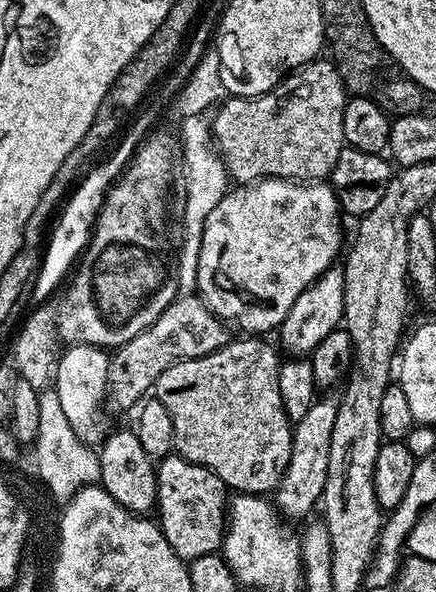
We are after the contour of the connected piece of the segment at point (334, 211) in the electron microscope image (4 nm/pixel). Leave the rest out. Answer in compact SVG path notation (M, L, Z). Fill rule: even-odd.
M266 178L244 186L234 187L232 190L227 191L222 200L218 202L218 205L211 210L211 214L208 214L203 226L196 291L199 293L203 303L220 320L225 321L230 329L242 328L245 331L242 333L245 334L269 334L265 332L271 331L272 328L273 331L280 329L283 318L287 318L287 310L291 310L295 298L299 298L299 294L303 294L303 290L307 290L307 286L311 286L311 282L319 279L328 268L334 267L336 260L333 259L336 258L337 251L341 248L341 219L343 219L343 213L341 204L337 200L337 193L325 182L298 182L295 180Z

